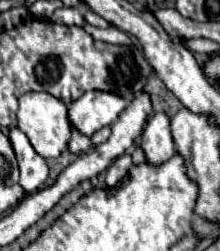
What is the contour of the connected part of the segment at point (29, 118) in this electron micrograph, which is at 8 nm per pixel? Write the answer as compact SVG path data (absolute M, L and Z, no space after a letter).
M45 91L21 95L19 111L17 111L17 127L27 135L33 149L45 159L59 157L67 149L67 143L71 139L71 123L67 119L67 105Z

